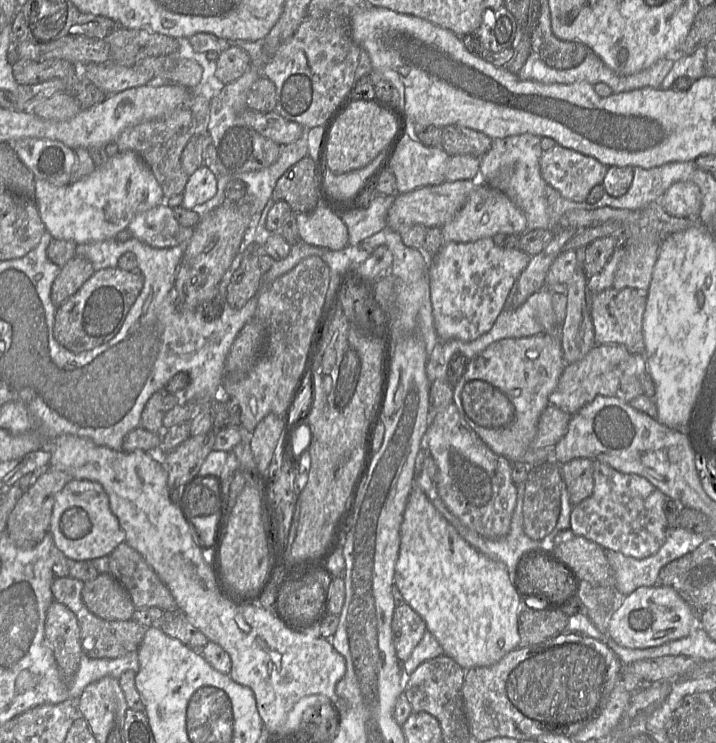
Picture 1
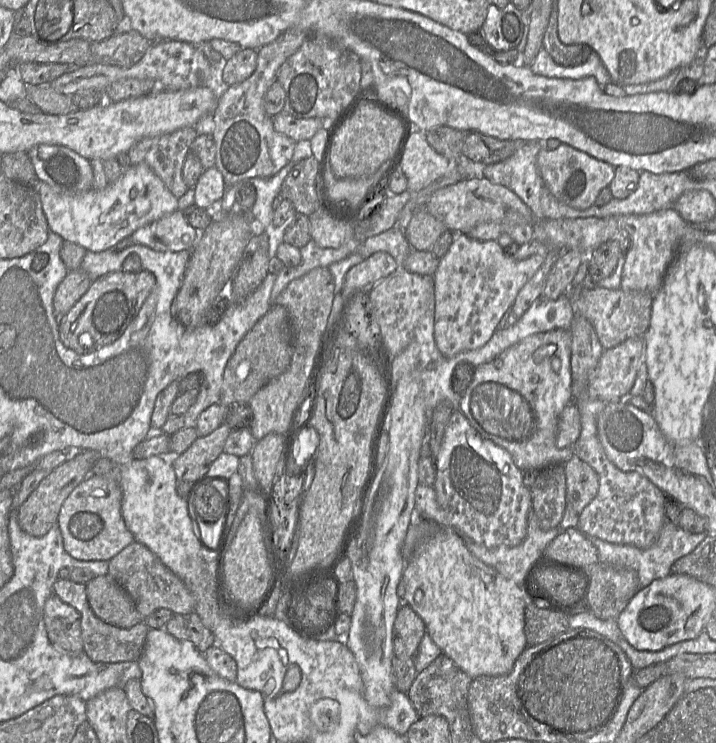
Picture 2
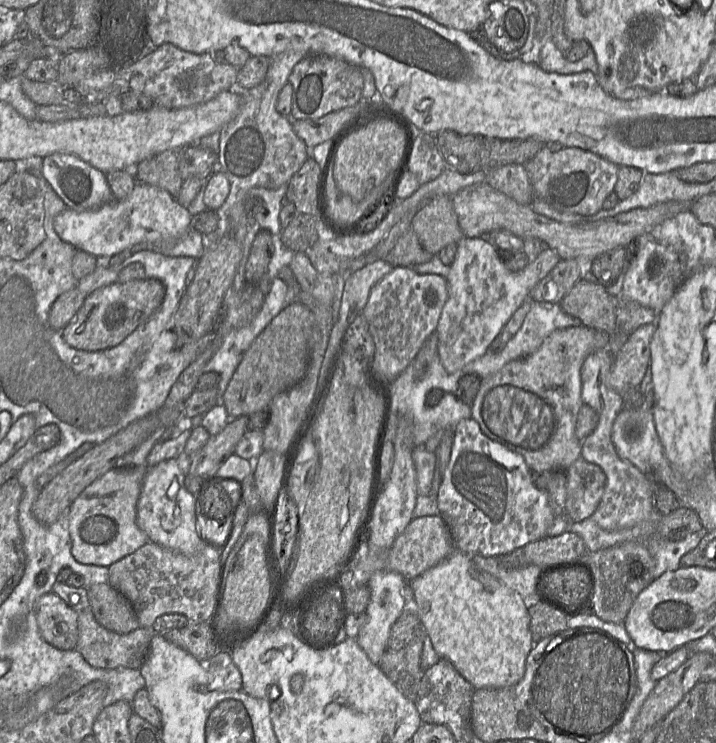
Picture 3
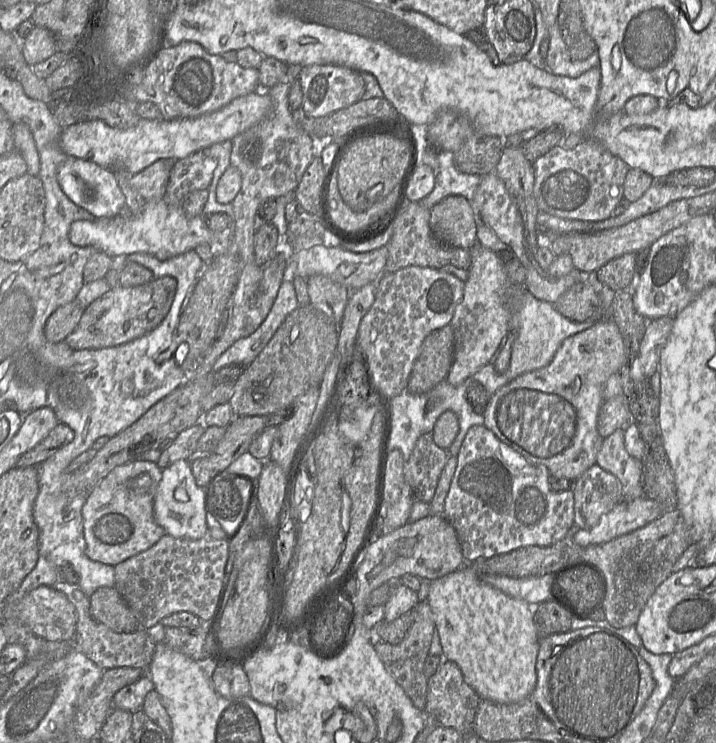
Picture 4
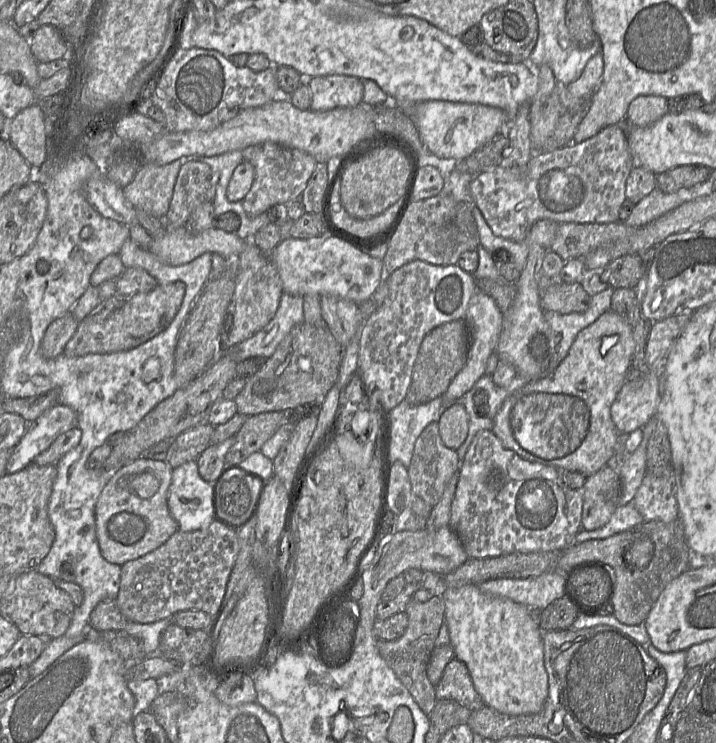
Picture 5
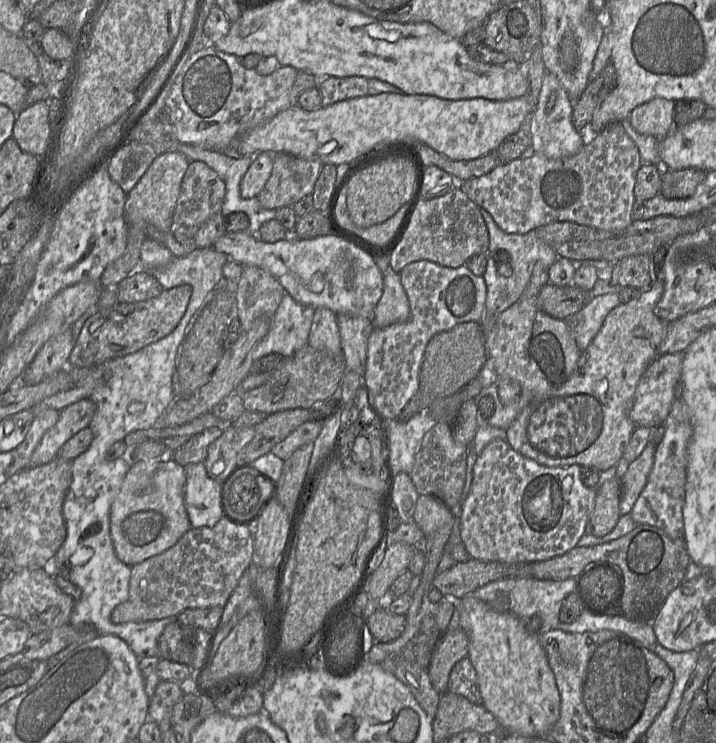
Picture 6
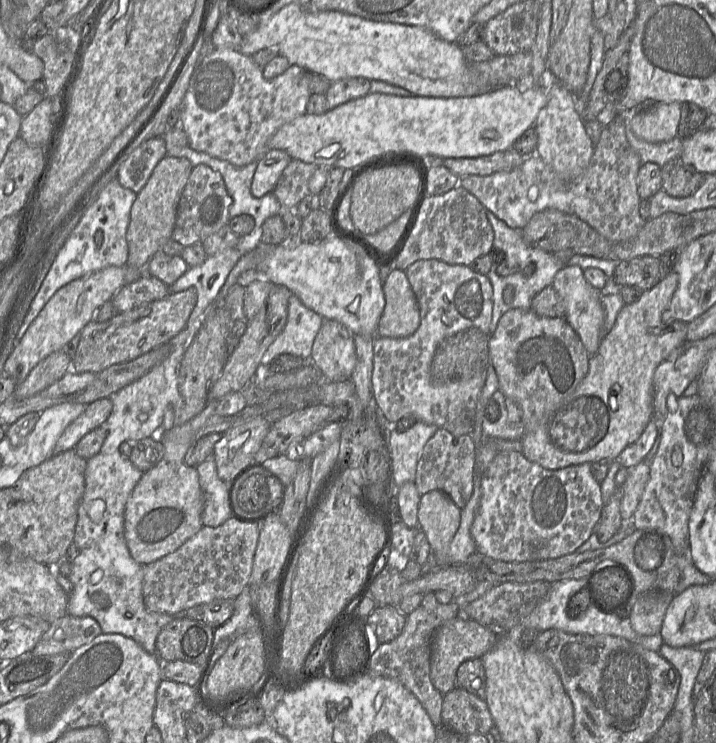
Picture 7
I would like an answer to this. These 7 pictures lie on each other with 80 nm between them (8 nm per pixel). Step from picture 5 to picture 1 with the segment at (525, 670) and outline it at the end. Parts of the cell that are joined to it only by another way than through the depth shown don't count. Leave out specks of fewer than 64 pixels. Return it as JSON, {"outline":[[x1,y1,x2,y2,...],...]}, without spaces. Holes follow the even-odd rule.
{"outline":[[416,477,401,524,394,585,401,592,406,604,425,621,427,630,438,640,445,654,464,670,494,665,506,654,518,648,520,594,512,578,500,562,482,554,459,535,430,502,416,483]]}

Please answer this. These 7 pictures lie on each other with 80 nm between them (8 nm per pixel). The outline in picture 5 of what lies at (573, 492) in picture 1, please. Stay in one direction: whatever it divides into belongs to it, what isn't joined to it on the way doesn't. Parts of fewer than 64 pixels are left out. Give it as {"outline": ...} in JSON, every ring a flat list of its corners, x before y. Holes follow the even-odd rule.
{"outline":[[606,465,598,472,586,476,582,493,582,529,599,529,608,523,619,506,620,478]]}

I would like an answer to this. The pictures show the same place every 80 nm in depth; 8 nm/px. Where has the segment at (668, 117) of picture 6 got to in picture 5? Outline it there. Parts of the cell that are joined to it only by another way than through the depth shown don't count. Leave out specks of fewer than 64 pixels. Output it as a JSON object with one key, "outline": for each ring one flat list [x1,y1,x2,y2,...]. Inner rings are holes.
{"outline":[[641,95,629,104,626,121,631,126,645,127,655,123,668,112,667,98,656,95]]}

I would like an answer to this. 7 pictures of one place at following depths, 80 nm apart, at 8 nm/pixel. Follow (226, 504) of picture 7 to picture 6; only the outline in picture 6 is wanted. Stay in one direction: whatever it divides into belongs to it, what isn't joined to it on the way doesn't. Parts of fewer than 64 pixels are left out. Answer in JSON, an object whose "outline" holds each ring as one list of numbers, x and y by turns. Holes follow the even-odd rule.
{"outline":[[204,462,185,467,185,507,192,528,213,527,227,514,222,506,222,483,207,474]]}

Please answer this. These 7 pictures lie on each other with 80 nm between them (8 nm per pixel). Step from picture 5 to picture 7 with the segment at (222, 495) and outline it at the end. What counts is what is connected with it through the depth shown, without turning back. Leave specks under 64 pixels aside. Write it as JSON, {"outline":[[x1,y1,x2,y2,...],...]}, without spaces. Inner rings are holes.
{"outline":[[253,464,229,483,232,512,241,518,264,519,282,503,285,485,261,464]]}

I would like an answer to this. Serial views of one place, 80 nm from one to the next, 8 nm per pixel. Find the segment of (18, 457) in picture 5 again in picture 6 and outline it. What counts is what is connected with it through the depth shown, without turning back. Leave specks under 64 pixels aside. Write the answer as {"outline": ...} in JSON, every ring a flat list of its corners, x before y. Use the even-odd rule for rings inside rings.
{"outline":[[83,399,62,409,57,423,44,434,34,451,30,467,55,460,69,439,80,430,88,428,95,410,96,405,89,399]]}

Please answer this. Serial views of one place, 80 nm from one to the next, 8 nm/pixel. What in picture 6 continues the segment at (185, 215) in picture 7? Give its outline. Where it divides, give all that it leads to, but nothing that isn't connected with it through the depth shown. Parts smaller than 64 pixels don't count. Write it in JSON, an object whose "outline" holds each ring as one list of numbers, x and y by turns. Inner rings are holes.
{"outline":[[190,161,183,177,179,197,173,214,171,231,177,237,193,238,200,227,214,214,221,213,226,195,223,180,203,161]]}

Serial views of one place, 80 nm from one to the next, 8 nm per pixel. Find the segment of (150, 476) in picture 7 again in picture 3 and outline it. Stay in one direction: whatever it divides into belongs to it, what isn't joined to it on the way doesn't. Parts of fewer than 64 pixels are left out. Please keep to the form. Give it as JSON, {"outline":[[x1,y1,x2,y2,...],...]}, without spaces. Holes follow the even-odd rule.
{"outline":[[114,468,85,488,70,505,71,552,78,562,109,567,150,542,136,522,137,504,148,468]]}

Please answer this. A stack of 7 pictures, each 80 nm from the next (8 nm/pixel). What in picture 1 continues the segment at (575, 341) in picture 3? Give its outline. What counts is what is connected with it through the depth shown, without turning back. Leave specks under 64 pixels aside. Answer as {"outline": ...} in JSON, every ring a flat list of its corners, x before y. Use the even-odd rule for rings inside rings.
{"outline":[[558,334,502,339,490,344,473,358,462,378,452,388,452,402,470,429,493,453,509,461,521,461,528,465,555,461,553,449,532,450,531,443,537,433,539,417,549,405,549,396,555,390,566,365]]}

